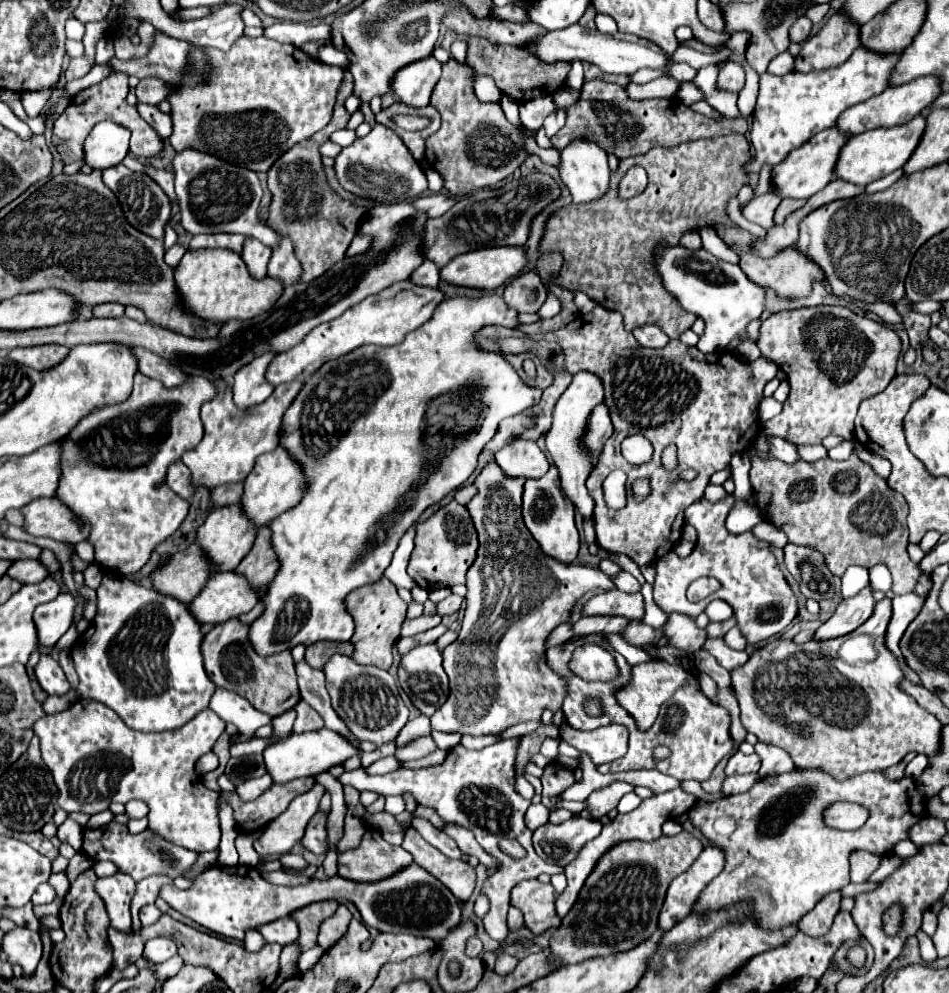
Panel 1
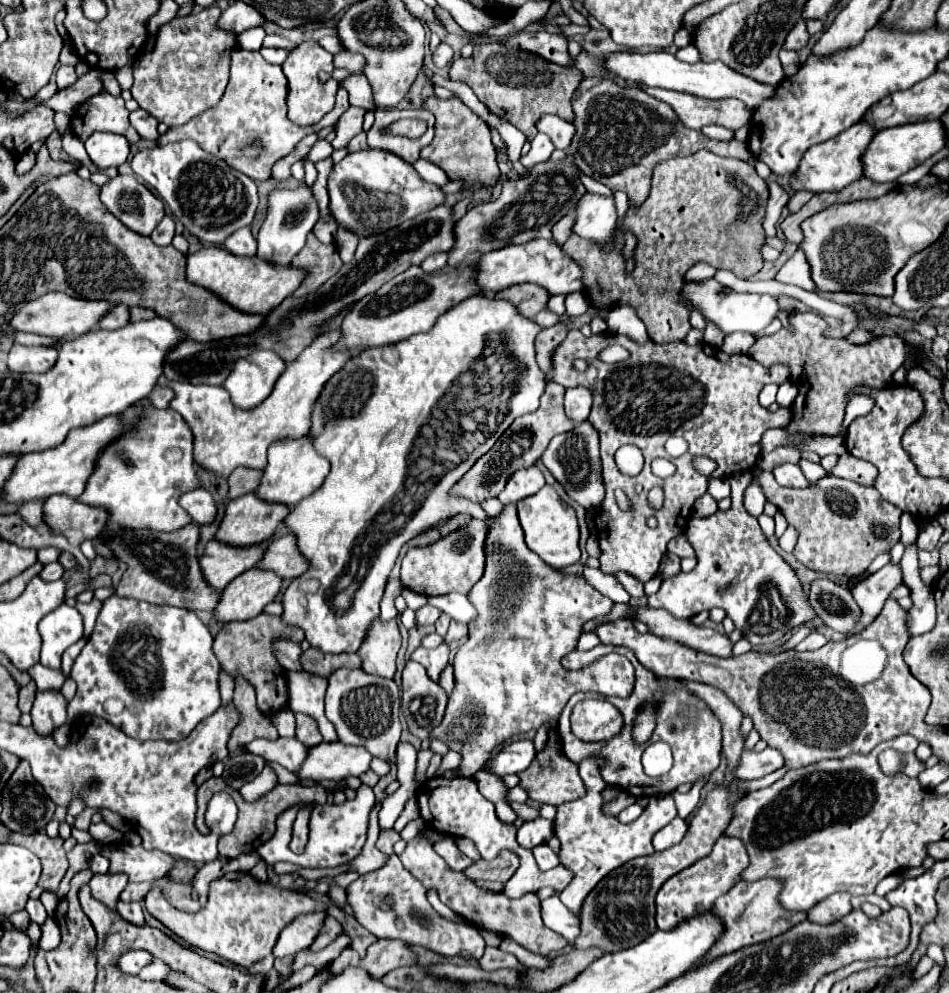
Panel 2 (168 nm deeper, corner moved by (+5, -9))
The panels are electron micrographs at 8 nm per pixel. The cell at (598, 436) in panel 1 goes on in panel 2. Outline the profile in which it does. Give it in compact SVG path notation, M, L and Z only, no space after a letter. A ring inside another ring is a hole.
M580 422L572 432L554 436L542 454L542 464L564 486L566 494L574 502L578 502L592 514L602 508L604 482L602 482L602 462L600 462L600 442L598 442L598 432L588 422Z

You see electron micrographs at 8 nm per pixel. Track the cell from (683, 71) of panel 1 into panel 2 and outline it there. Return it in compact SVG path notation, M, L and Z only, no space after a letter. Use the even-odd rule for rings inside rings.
M620 50L610 54L602 66L610 72L616 74L624 80L632 80L636 82L644 82L648 86L658 86L658 88L668 88L668 90L676 90L676 92L686 92L686 94L694 94L694 96L702 96L702 98L736 98L742 100L746 104L746 108L750 112L754 112L766 98L774 98L774 86L768 84L760 84L748 76L742 76L734 70L730 70L726 64L722 62L696 62L696 64L688 64L688 62L680 62L674 58L674 54L660 50L660 52L648 52L648 54L638 54L638 52L628 52L628 50Z

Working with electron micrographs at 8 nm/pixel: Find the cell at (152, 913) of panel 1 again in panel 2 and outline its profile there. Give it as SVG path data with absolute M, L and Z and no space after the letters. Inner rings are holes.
M118 900L116 912L128 922L134 922L138 926L144 924L144 912L142 912L142 906L138 902L122 902L122 900Z

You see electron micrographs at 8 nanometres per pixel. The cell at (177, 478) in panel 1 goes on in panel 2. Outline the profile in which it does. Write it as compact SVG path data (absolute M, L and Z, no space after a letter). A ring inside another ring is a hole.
M204 488L186 492L180 498L180 506L192 516L192 520L196 524L212 524L214 518L216 518L216 512L218 512L212 494Z

